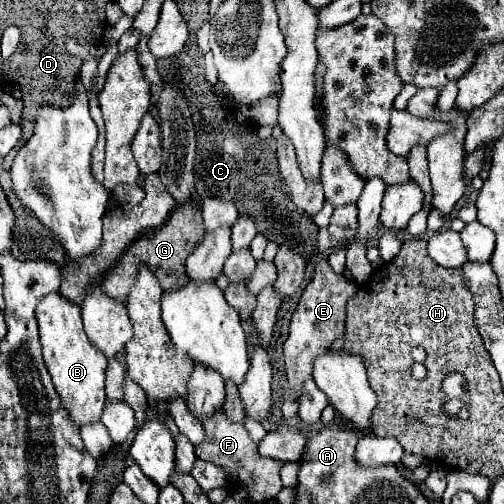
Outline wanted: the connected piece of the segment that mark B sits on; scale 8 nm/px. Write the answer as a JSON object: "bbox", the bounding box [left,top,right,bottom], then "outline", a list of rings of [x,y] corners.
{"bbox":[37,294,107,430],"outline":[[[49,294],[37,304],[37,322],[39,322],[39,340],[43,346],[43,360],[53,378],[55,390],[71,416],[71,422],[81,430],[91,422],[99,422],[105,406],[105,368],[107,358],[91,346],[83,324],[81,308],[61,294]]]}

